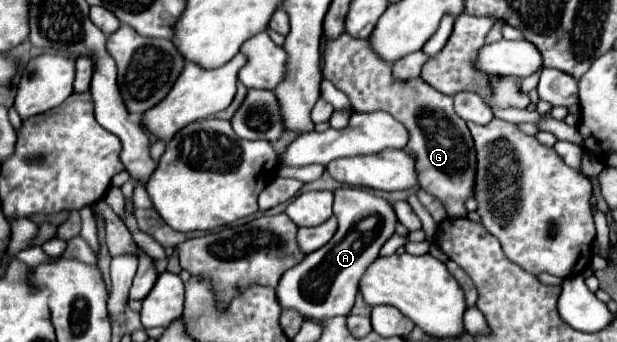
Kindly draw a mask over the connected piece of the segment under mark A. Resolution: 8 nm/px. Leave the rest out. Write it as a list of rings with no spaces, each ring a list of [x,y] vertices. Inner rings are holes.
[[[350,187],[334,191],[334,215],[338,219],[338,231],[330,243],[308,253],[298,267],[282,275],[276,287],[282,307],[302,311],[302,315],[314,319],[330,319],[338,315],[346,317],[350,313],[362,273],[378,257],[380,247],[390,239],[396,223],[394,209],[386,199]]]

